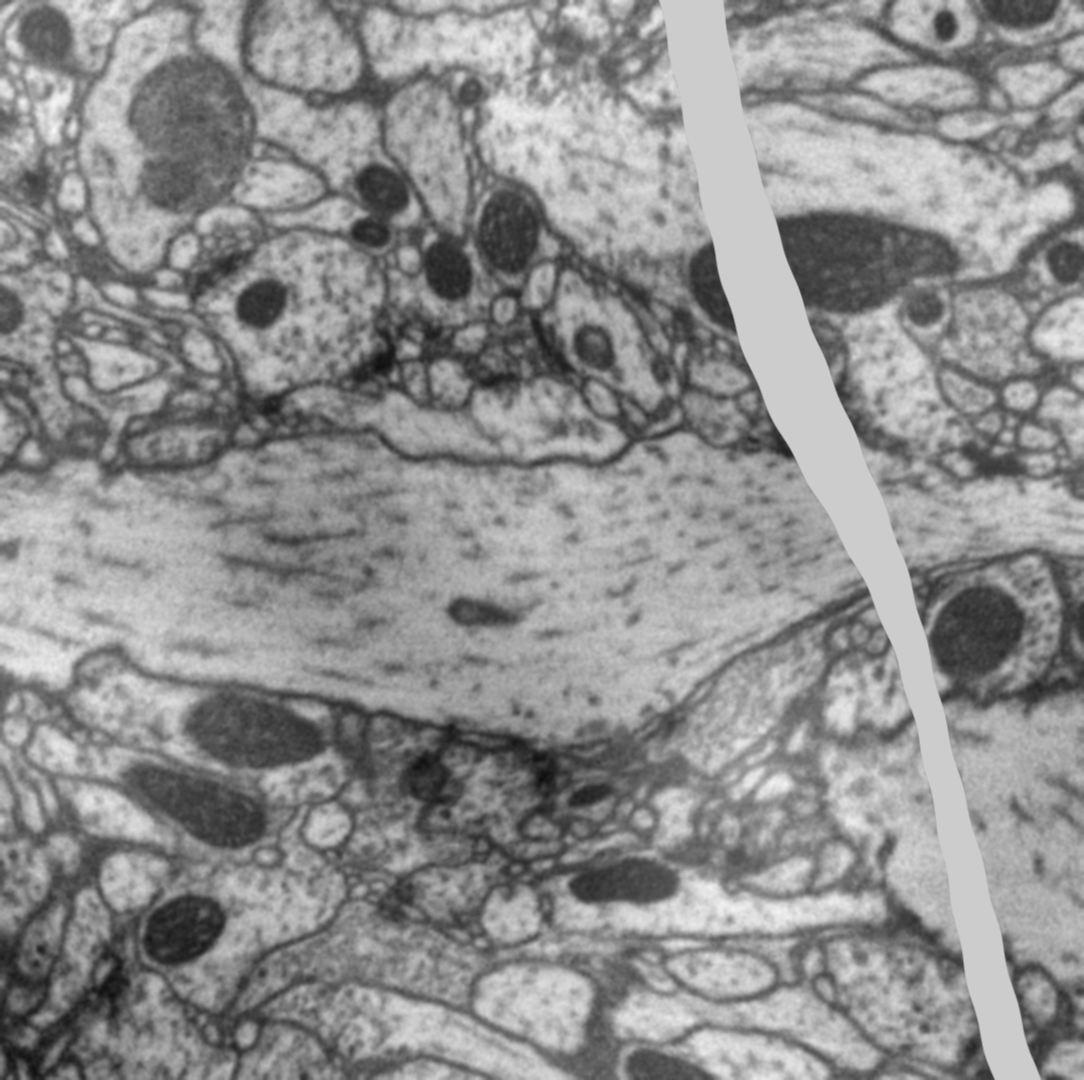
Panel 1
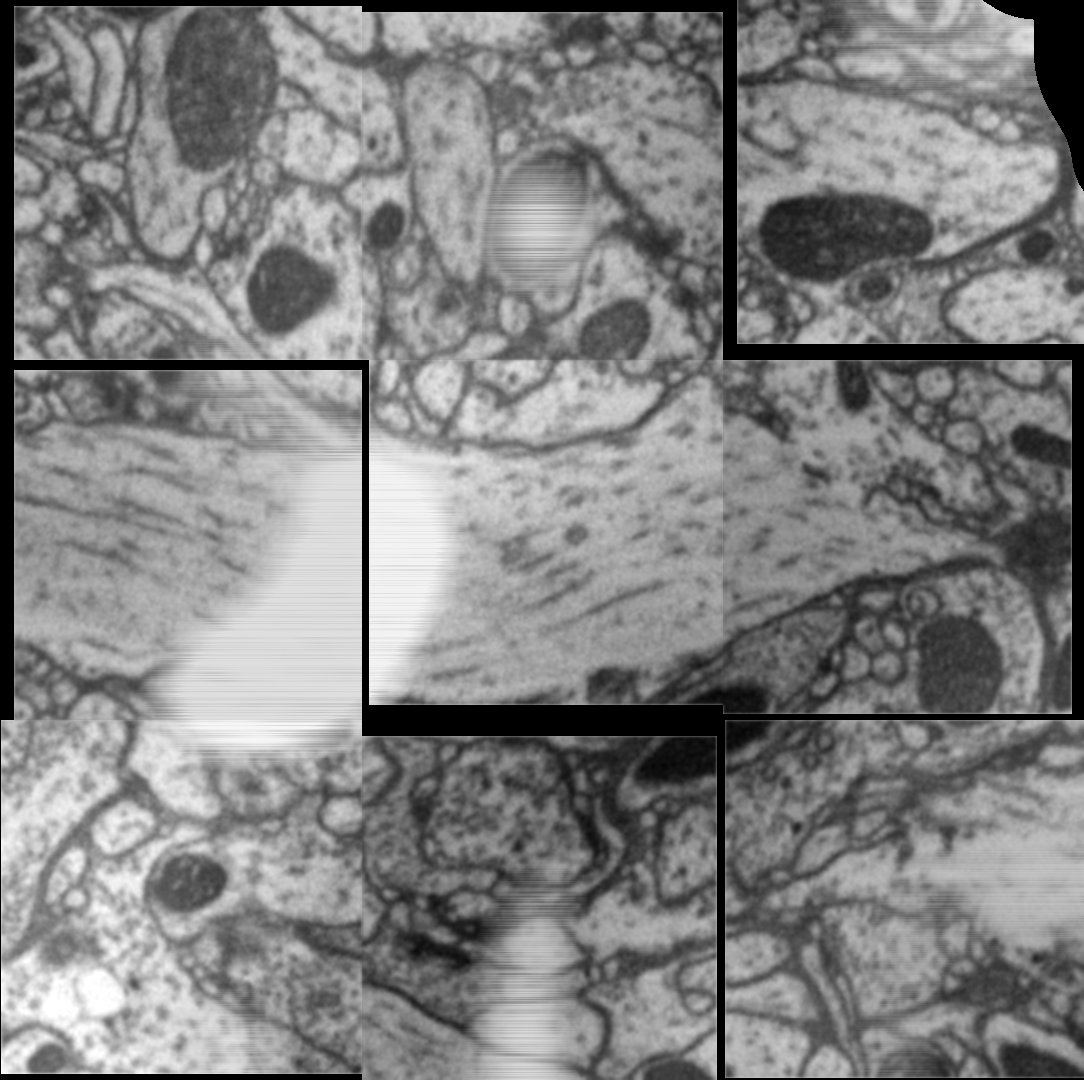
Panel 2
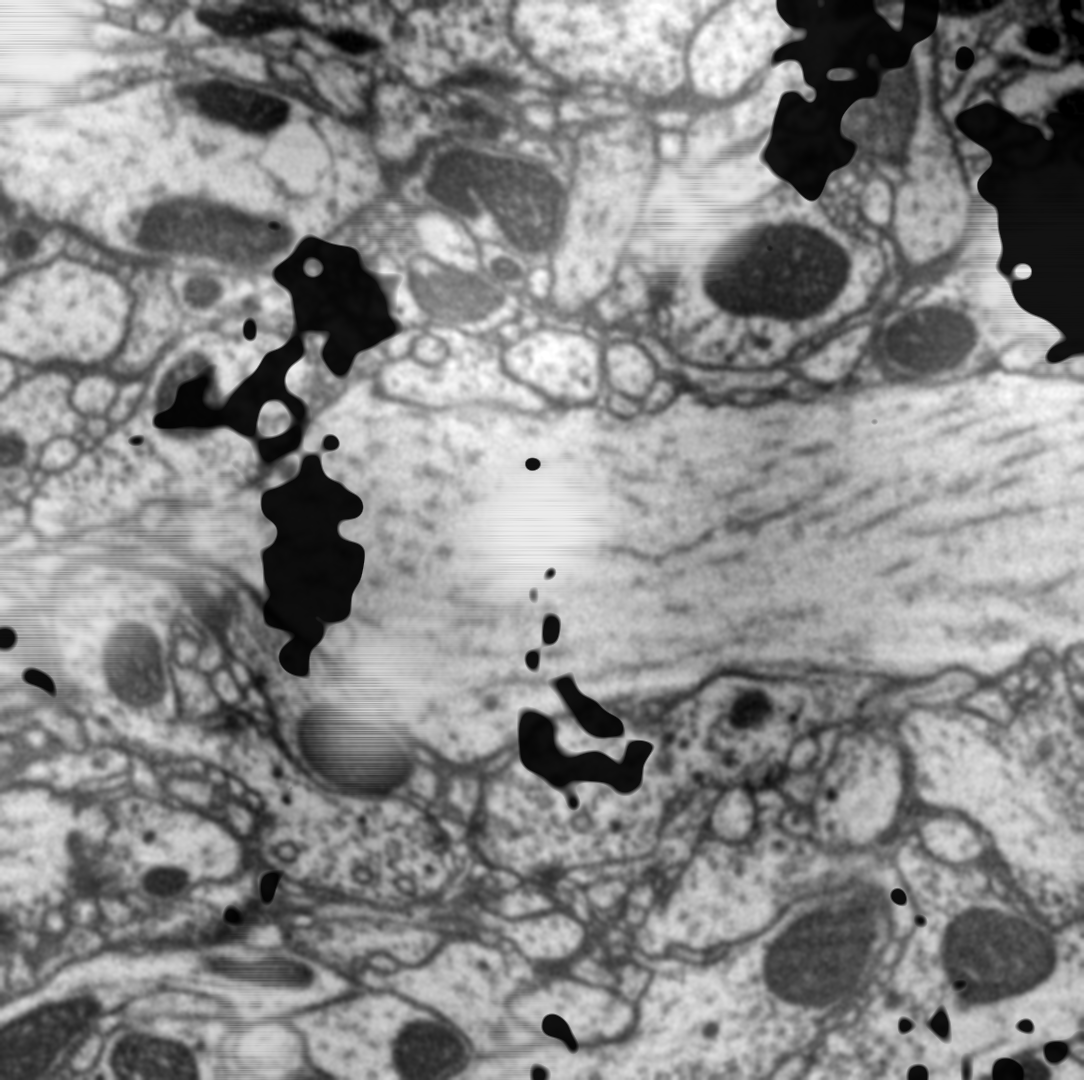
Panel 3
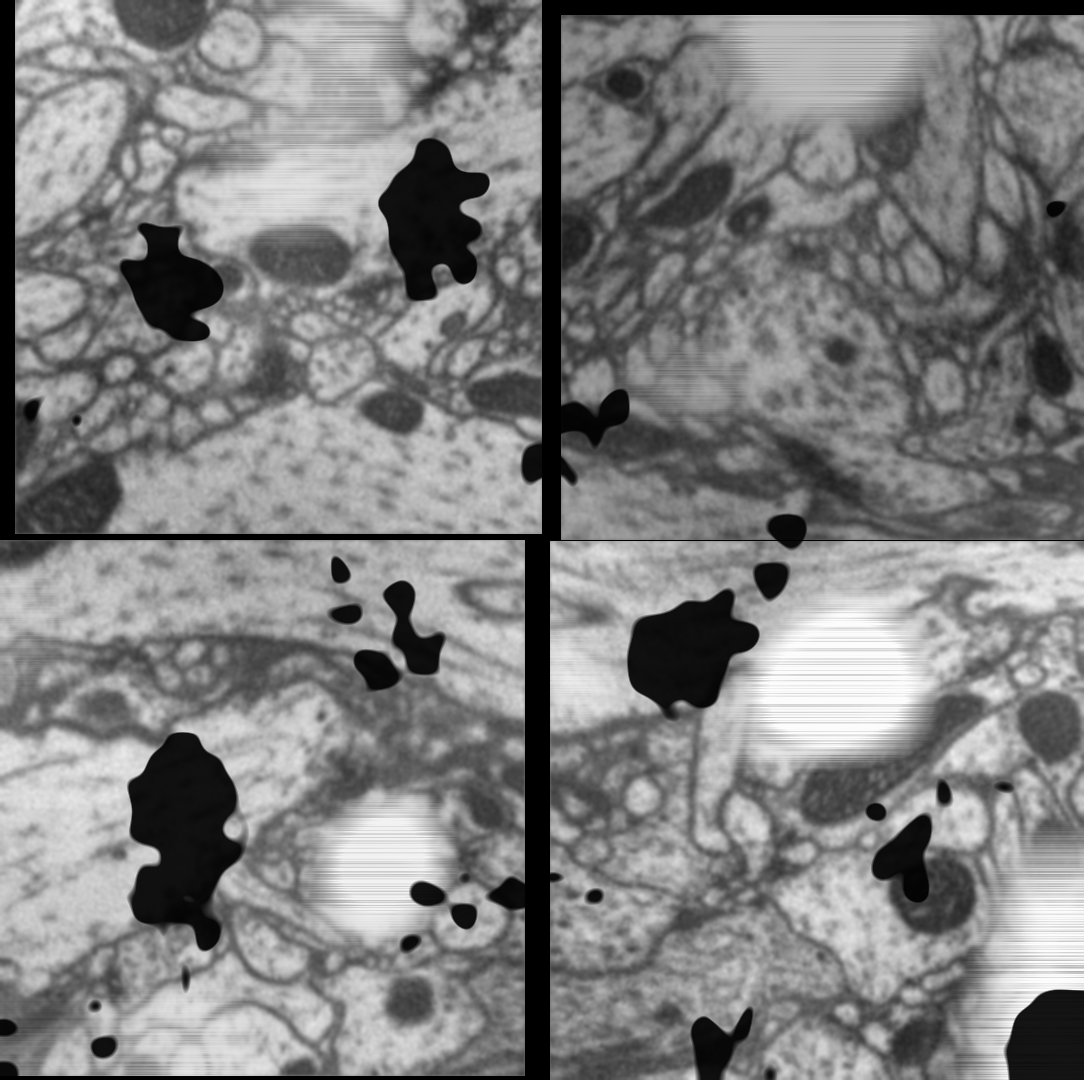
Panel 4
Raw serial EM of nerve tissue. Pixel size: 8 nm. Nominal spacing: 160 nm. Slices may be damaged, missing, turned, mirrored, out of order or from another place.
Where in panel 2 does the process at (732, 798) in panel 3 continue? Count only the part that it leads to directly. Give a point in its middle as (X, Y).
(344, 816)

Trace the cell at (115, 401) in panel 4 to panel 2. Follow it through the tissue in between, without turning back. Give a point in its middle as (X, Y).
(966, 438)

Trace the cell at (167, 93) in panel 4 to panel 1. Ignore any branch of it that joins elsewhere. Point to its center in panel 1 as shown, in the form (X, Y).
(939, 88)

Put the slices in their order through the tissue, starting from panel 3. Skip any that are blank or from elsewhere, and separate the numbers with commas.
3, 2, 1, 4

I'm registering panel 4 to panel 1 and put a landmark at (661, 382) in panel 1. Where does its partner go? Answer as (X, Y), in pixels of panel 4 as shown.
(394, 341)

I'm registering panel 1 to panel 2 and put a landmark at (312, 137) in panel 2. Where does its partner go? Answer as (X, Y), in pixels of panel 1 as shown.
(300, 177)

